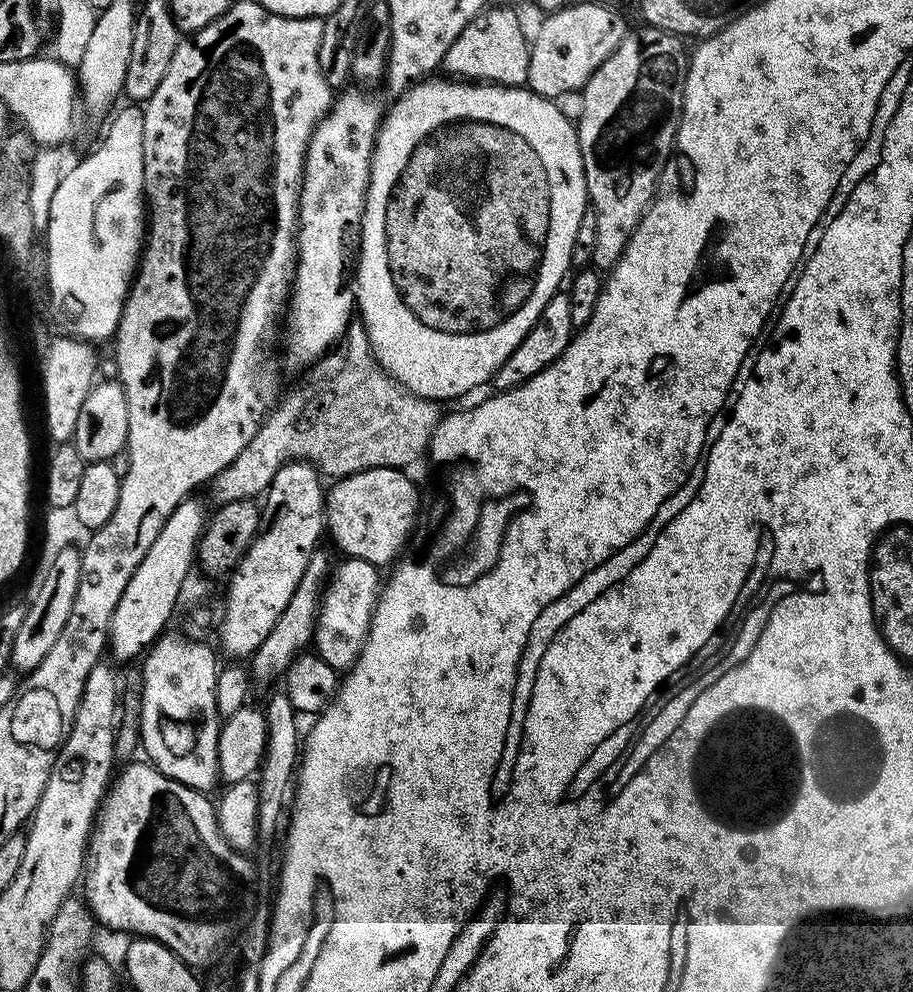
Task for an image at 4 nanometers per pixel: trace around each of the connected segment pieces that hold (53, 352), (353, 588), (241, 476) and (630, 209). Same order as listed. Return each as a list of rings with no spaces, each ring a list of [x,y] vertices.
[[[60,334],[52,338],[44,356],[44,424],[53,441],[68,442],[73,439],[83,403],[91,394],[98,376],[98,355],[87,340]]]
[[[351,558],[341,559],[341,564],[331,569],[326,581],[326,587],[320,598],[320,611],[316,614],[316,631],[314,633],[314,652],[322,658],[331,668],[337,670],[347,670],[351,668],[356,659],[360,657],[360,651],[364,648],[364,643],[370,630],[372,615],[376,609],[376,600],[380,597],[382,587],[382,576],[378,573],[377,565],[365,560],[353,560]]]
[[[354,322],[349,325],[345,339],[344,357],[340,360],[340,369],[325,382],[328,393],[324,396],[324,405],[316,412],[316,417],[305,428],[300,428],[300,407],[304,400],[300,396],[288,396],[279,401],[268,413],[256,437],[248,443],[246,450],[226,466],[210,482],[212,496],[217,505],[239,500],[256,500],[267,493],[274,482],[274,476],[282,466],[289,462],[307,462],[325,477],[339,478],[355,472],[365,472],[371,468],[407,469],[420,455],[428,452],[428,443],[432,440],[432,431],[442,415],[441,405],[434,400],[416,396],[406,386],[402,386],[376,361],[372,352],[368,335],[363,323]]]
[[[643,27],[625,35],[610,58],[606,58],[606,62],[594,70],[579,97],[580,120],[575,121],[576,137],[584,163],[588,203],[598,218],[598,234],[594,238],[591,263],[600,270],[611,270],[618,258],[622,258],[626,242],[652,203],[662,170],[676,147],[680,115],[684,109],[684,76],[688,72],[690,59],[689,53],[684,53],[685,41],[673,32]]]

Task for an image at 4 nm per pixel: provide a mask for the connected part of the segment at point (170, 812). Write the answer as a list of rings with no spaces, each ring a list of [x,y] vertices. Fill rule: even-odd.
[[[125,763],[121,767],[124,769],[121,772],[119,769],[115,773],[110,787],[105,791],[103,800],[100,801],[100,808],[96,811],[96,818],[92,825],[92,834],[88,838],[86,871],[82,876],[82,888],[84,884],[82,896],[92,911],[93,917],[99,923],[101,920],[106,927],[113,928],[116,932],[136,932],[132,934],[140,938],[157,940],[159,944],[166,945],[179,960],[183,960],[193,969],[200,970],[203,964],[211,965],[217,953],[241,931],[246,920],[246,913],[257,903],[256,879],[258,879],[258,873],[256,866],[245,853],[236,851],[226,842],[216,821],[216,804],[208,801],[209,797],[205,793],[188,788],[182,782],[174,782],[168,776],[163,776],[158,769],[152,767],[151,763],[136,763]]]

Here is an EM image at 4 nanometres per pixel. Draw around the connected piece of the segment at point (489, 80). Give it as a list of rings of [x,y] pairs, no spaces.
[[[485,7],[454,38],[450,50],[446,50],[443,71],[449,77],[459,78],[465,82],[483,82],[485,84],[507,84],[524,86],[528,83],[530,66],[529,37],[524,37],[524,28],[520,25],[520,16],[512,8]]]

